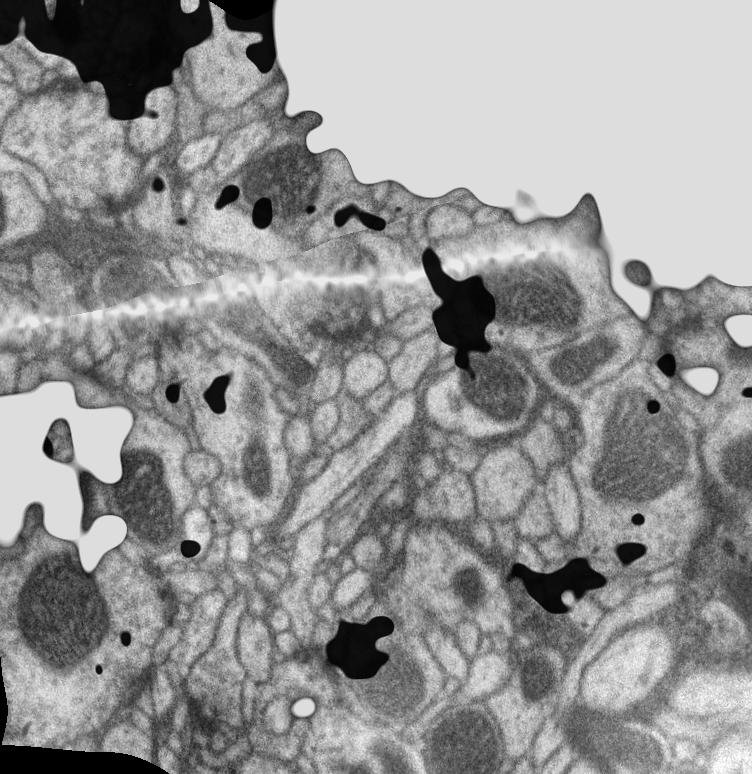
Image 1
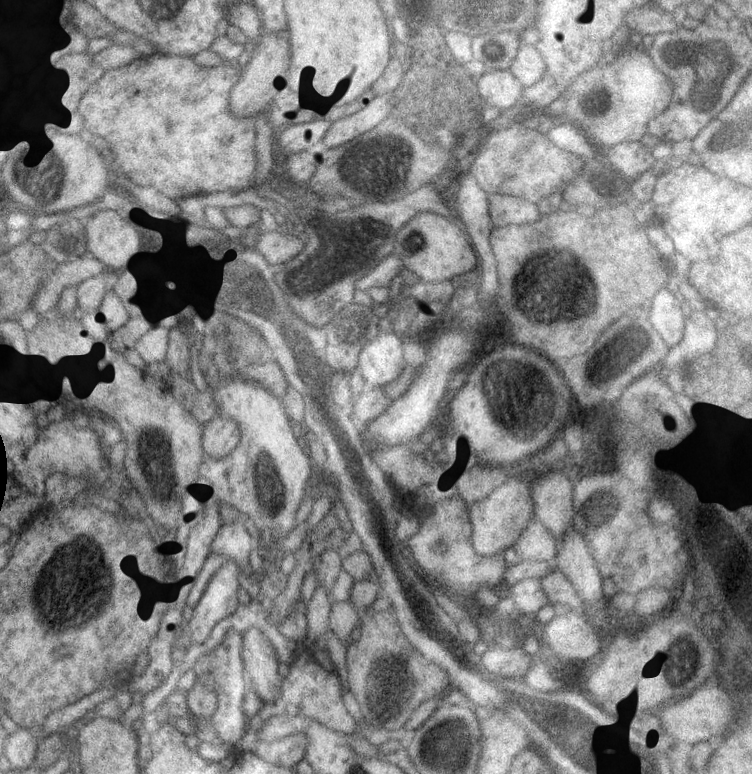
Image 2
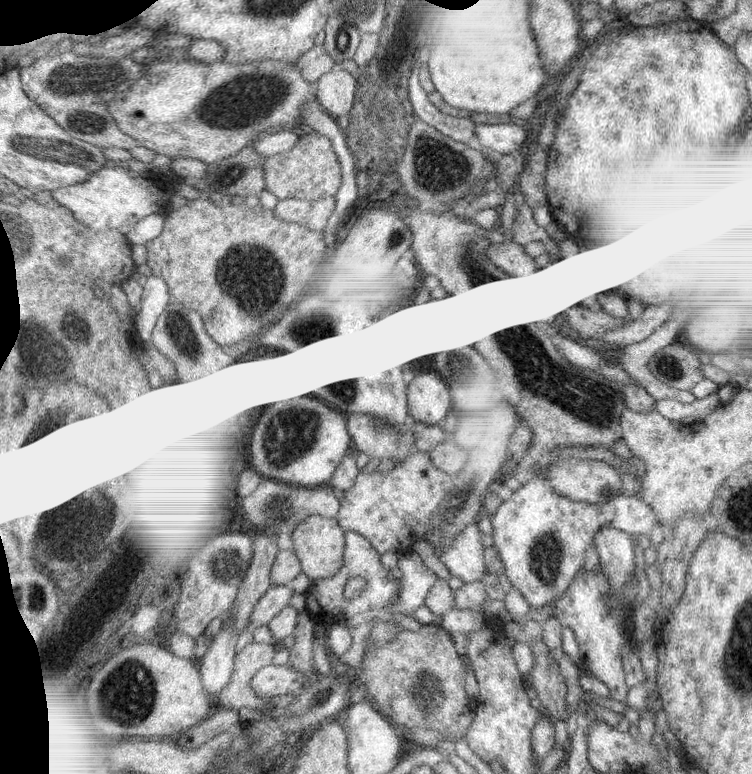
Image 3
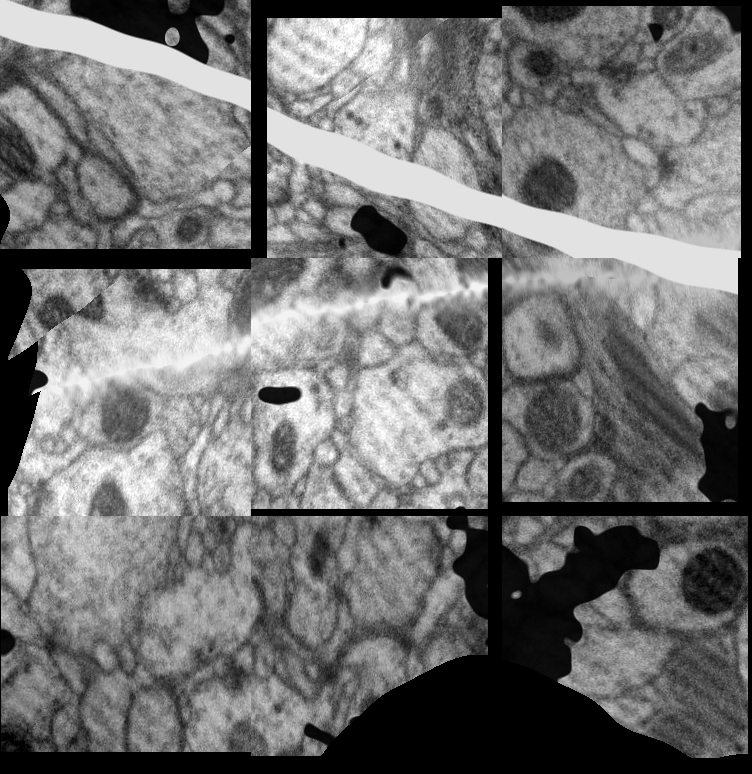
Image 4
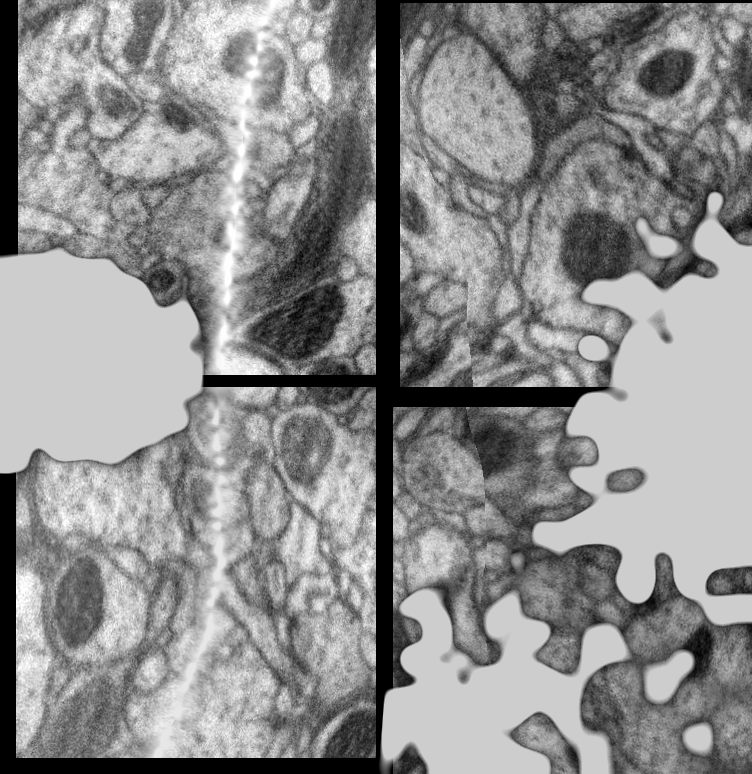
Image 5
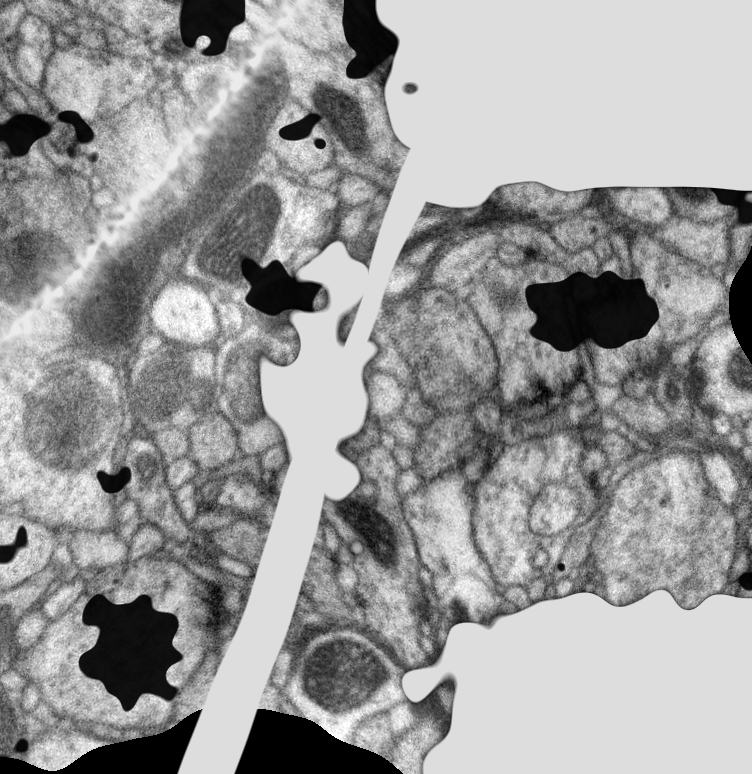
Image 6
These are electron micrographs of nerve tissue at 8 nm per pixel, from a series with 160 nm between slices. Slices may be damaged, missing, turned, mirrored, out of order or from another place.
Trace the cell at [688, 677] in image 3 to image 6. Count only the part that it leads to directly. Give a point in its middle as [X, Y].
[666, 549]

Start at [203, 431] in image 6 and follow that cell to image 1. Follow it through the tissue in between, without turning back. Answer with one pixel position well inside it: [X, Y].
[505, 476]

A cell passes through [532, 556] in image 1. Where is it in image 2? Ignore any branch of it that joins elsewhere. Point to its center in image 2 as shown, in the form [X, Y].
[529, 596]

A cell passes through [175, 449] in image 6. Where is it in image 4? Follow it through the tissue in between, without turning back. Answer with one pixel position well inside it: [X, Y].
[533, 475]

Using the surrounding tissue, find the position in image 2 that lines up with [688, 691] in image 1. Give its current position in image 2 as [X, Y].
[706, 710]

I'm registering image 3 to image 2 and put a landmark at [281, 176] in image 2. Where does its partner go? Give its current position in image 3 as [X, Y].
[529, 187]

